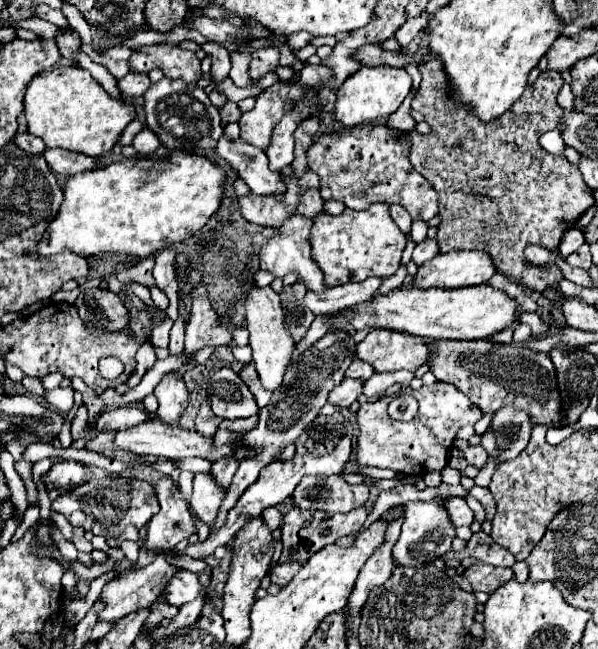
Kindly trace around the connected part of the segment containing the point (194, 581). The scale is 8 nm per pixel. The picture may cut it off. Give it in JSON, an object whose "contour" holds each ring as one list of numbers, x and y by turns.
{"contour":[[176,571,162,589,162,595,168,605,176,605,176,607,196,599,196,595,200,595,198,575,190,571]]}

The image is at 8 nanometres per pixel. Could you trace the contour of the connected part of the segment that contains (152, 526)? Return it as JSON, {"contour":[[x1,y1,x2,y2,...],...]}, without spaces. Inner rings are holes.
{"contour":[[162,477,154,483,154,491,160,511,148,523,146,545,152,549,174,549,178,541,196,533,196,525,182,491,174,481]]}

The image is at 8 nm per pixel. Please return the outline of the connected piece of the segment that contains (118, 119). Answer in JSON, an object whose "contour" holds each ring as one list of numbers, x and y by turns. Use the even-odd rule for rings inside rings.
{"contour":[[66,67,46,71,28,85,24,97,28,133,42,137,48,147,62,147,88,157,104,157,120,139,126,125,136,117,136,107,110,97,86,69]]}

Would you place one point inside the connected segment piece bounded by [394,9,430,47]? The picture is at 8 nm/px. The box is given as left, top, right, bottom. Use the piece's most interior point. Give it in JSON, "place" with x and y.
{"place":[413,26]}

